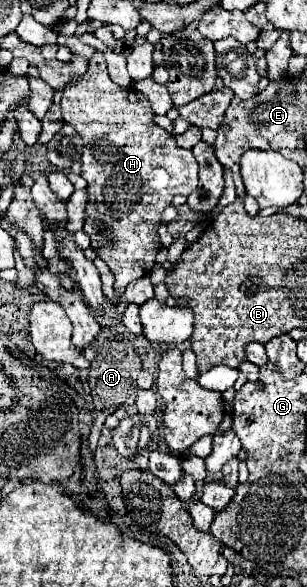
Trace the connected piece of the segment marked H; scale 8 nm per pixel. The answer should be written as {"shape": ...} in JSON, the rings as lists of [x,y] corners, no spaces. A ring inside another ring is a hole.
{"shape":[[[96,51],[90,59],[88,73],[80,77],[76,85],[64,89],[60,107],[64,113],[64,121],[72,125],[84,141],[82,177],[88,183],[86,191],[90,197],[90,203],[86,207],[84,231],[92,239],[90,247],[102,261],[106,261],[106,265],[114,273],[116,295],[122,295],[130,281],[140,279],[152,271],[156,263],[156,253],[162,247],[158,237],[162,211],[170,205],[174,195],[190,195],[198,187],[198,163],[190,149],[178,147],[174,135],[166,133],[160,125],[152,121],[154,111],[144,95],[112,83],[100,51]]]}

